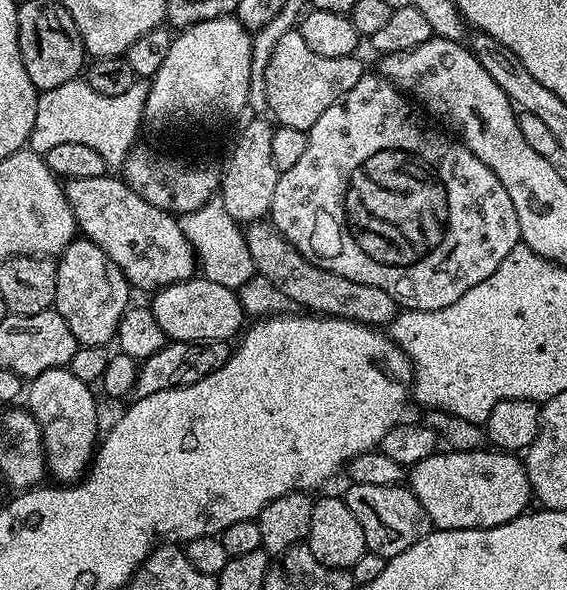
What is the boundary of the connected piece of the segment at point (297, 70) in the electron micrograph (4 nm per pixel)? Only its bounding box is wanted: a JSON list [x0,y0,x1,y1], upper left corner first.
[265,29,365,130]

